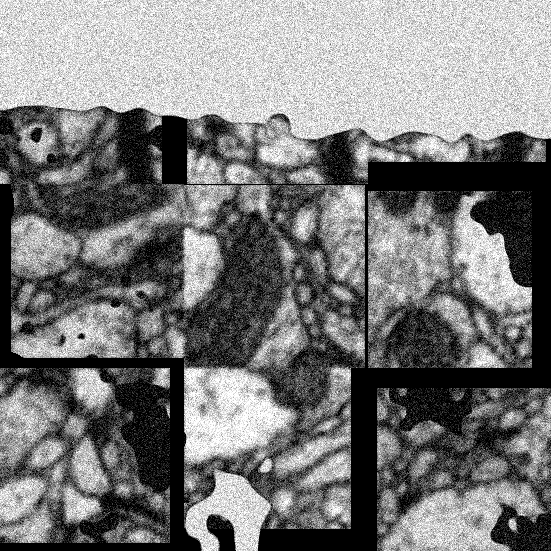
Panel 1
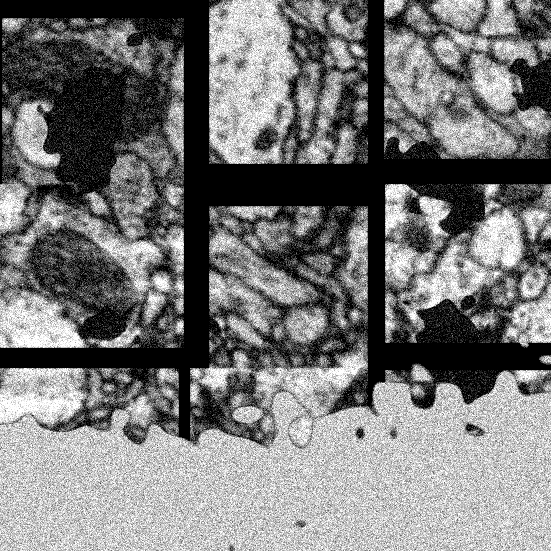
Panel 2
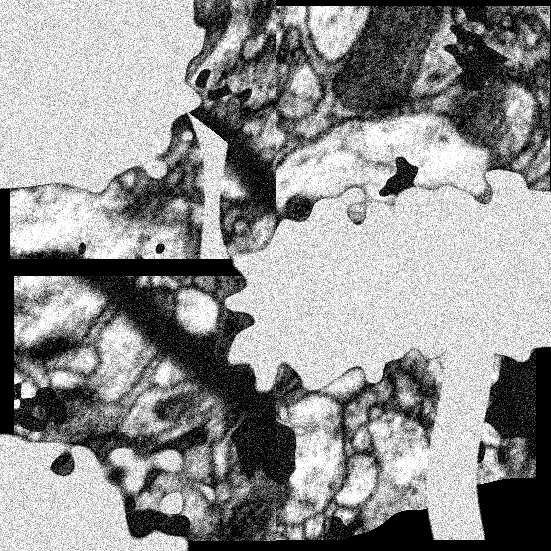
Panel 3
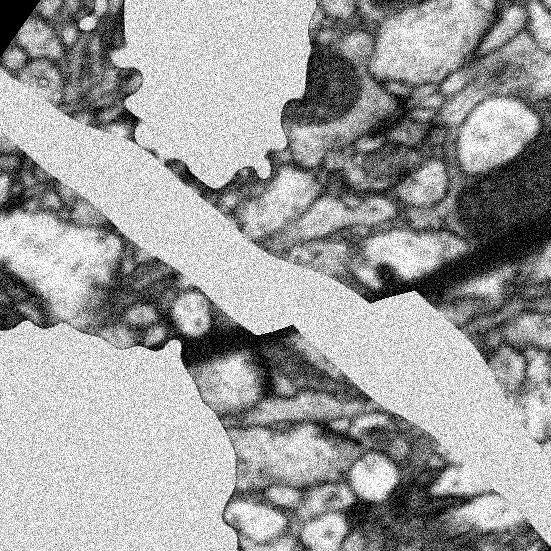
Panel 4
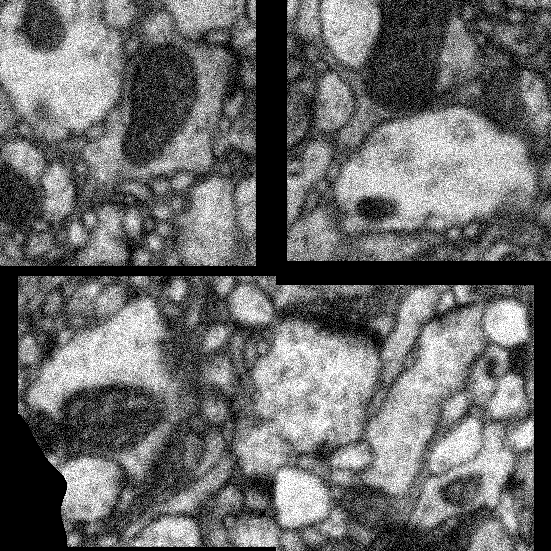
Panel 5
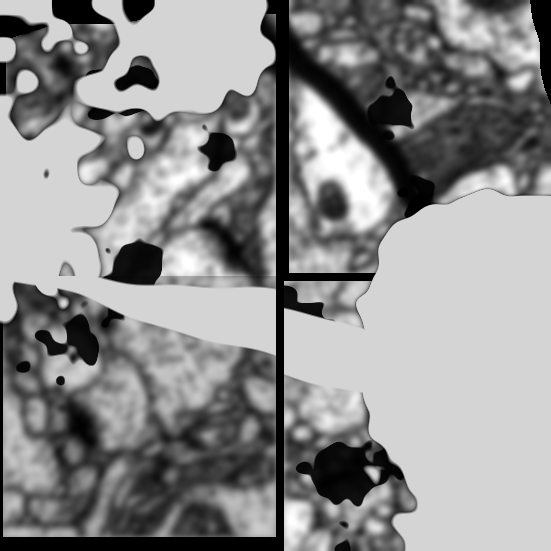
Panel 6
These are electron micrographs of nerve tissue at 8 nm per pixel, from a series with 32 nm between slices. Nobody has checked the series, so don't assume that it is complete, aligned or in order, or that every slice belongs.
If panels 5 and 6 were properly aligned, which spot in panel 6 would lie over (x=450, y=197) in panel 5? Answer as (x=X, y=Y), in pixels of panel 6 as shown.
(x=326, y=125)

